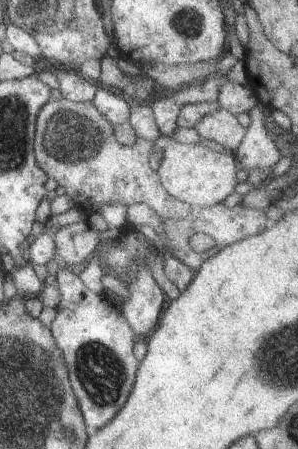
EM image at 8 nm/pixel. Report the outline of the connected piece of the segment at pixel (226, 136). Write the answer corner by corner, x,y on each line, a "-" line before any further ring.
225,109
207,114
194,128
201,138
223,145
229,153
235,153
247,131
239,124
237,115

